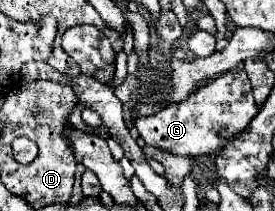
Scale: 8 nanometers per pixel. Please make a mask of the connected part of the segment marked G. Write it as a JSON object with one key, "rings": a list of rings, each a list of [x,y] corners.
{"rings":[[[238,67],[236,71],[218,75],[218,79],[206,83],[194,95],[190,95],[190,99],[174,107],[166,107],[166,111],[160,111],[158,115],[136,119],[135,127],[140,138],[150,147],[182,157],[214,157],[226,141],[234,139],[248,127],[256,113],[258,107],[252,97],[250,79],[246,71]]]}

